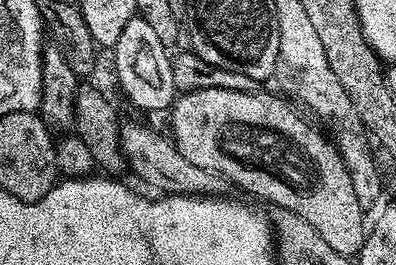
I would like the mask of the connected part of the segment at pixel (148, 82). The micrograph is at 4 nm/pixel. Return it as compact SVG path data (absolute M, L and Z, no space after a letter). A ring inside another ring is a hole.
M134 18L123 28L123 34L115 46L116 52L117 80L121 83L126 98L137 108L168 109L175 99L173 62L170 49L159 42L155 30L151 30L145 20Z

